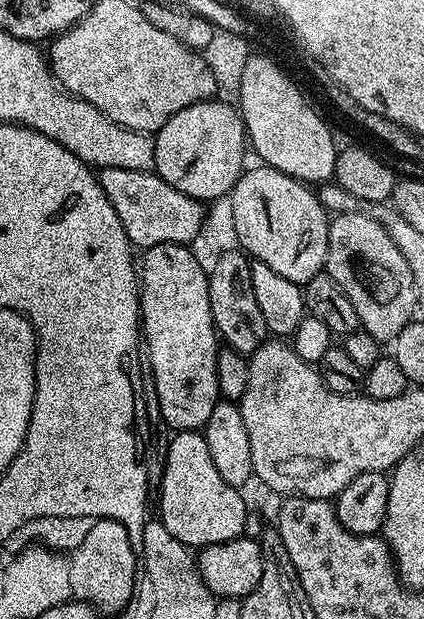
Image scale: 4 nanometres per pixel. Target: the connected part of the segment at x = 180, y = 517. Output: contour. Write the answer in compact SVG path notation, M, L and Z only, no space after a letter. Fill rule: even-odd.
M176 431L170 437L163 484L159 487L159 522L188 549L202 549L240 538L244 534L249 504L239 496L242 495L240 488L225 485L221 473L217 473L203 434L199 431Z

